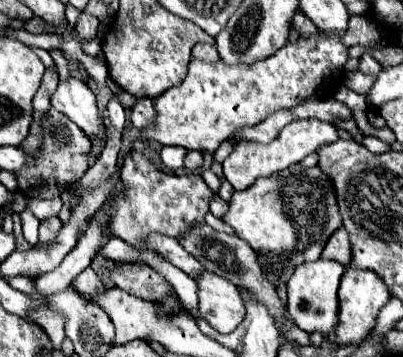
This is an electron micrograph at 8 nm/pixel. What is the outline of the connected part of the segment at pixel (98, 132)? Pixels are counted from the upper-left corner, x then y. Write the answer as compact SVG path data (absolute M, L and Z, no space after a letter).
M70 76L68 80L62 80L56 88L56 92L50 98L52 106L66 114L72 122L76 122L92 140L104 138L104 126L102 118L96 110L96 96L92 90L78 78Z

